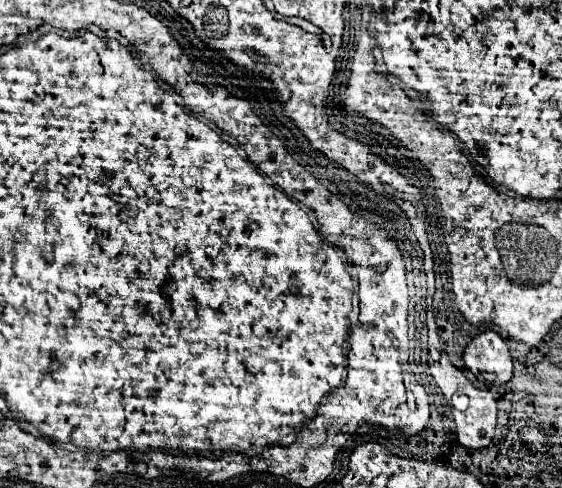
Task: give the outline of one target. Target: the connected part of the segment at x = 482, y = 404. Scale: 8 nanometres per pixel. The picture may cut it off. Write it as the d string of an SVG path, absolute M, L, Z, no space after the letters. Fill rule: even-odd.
M460 373L458 379L454 379L454 385L452 385L452 381L448 383L448 381L444 381L444 379L438 379L436 385L440 387L440 391L442 391L442 395L444 395L446 399L452 399L456 393L462 393L462 395L466 395L466 397L470 399L466 411L456 411L456 409L452 409L454 423L456 423L456 437L458 437L460 445L466 447L466 449L484 449L484 447L488 447L488 445L492 443L492 439L494 439L494 429L496 429L496 399L492 397L490 391L476 389L468 379L462 381L462 379L464 379L462 373Z

